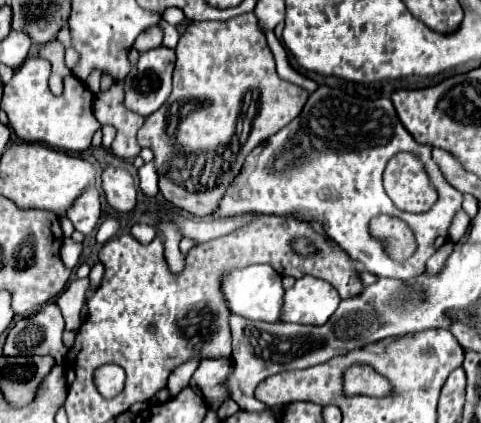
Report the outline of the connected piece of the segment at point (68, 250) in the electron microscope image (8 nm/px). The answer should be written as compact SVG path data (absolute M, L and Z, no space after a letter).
M66 238L64 244L62 244L62 252L60 252L64 266L66 266L66 268L74 268L74 266L78 264L80 252L82 252L82 244L76 244L76 242L72 242L70 238Z

